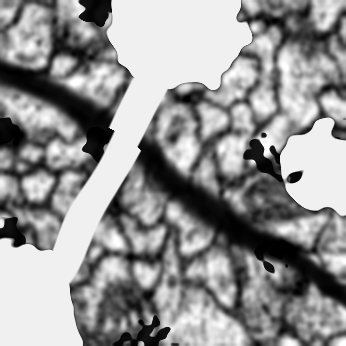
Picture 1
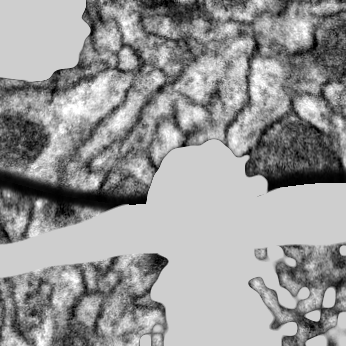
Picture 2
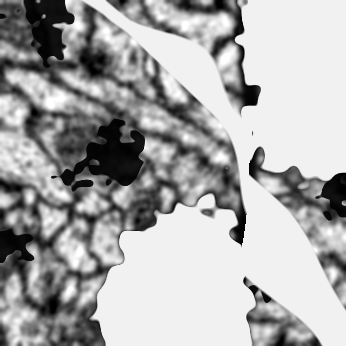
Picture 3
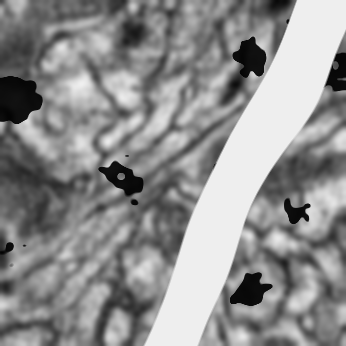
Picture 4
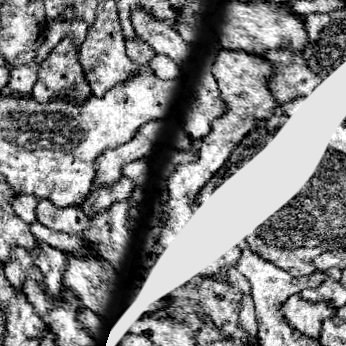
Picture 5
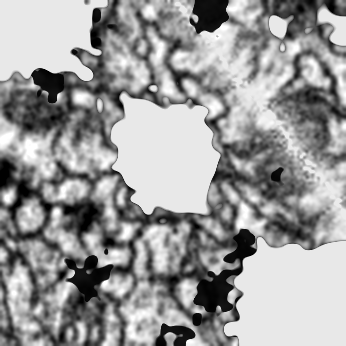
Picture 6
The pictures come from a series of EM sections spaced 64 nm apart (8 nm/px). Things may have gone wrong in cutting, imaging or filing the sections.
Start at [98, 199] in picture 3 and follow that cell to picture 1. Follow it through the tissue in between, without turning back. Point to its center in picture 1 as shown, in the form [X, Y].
[57, 157]

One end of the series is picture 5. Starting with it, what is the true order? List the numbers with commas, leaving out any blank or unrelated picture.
5, 2, 1, 6, 4, 3

